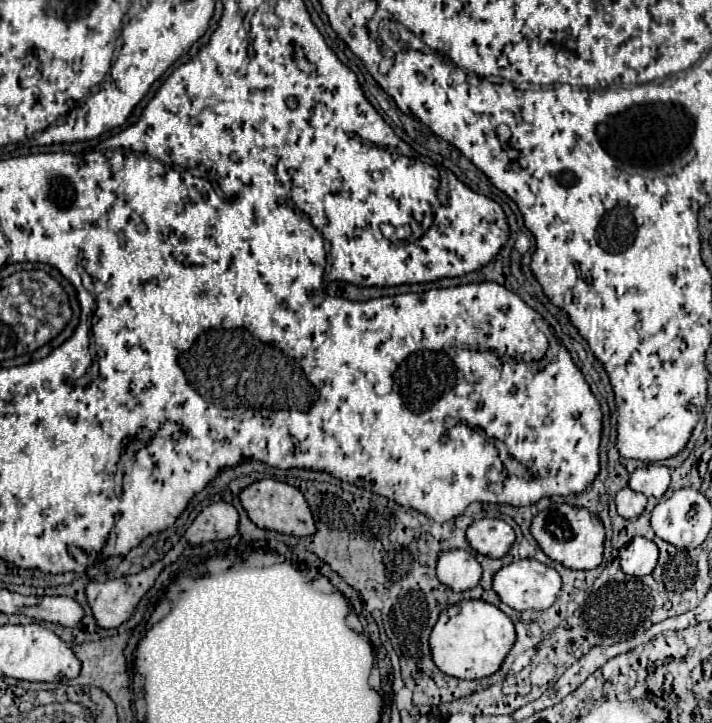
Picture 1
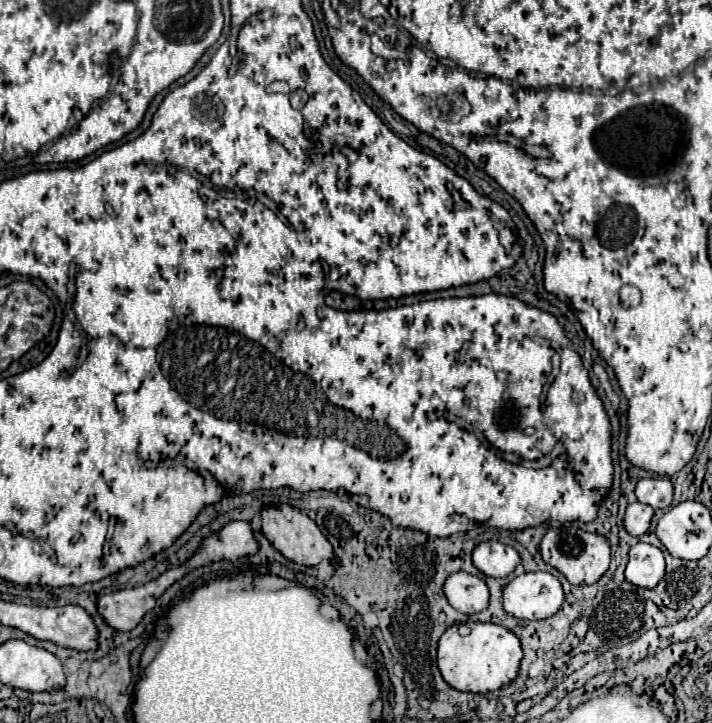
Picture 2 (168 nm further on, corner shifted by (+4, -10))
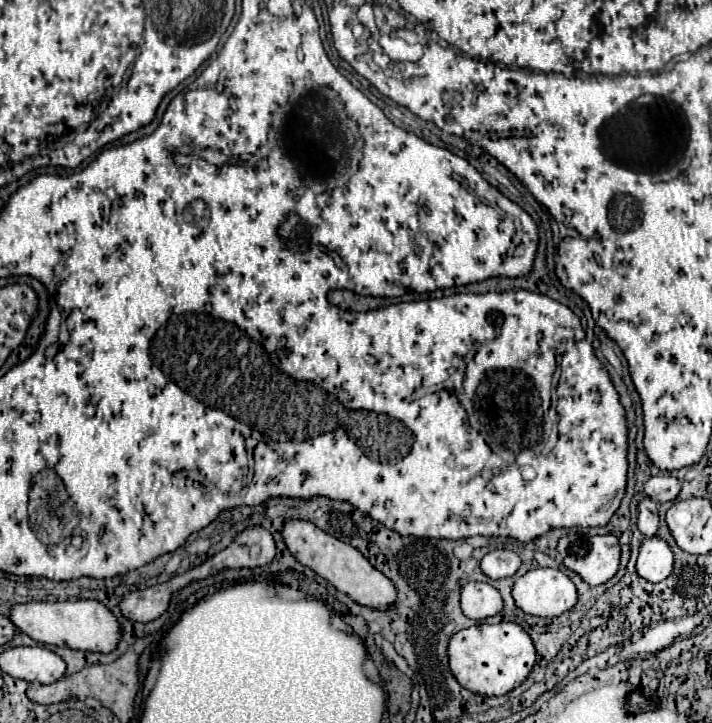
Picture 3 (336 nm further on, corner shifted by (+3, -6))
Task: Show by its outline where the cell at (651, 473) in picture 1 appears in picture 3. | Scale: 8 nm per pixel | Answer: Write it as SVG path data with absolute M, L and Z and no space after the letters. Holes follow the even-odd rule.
M672 474L652 476L644 484L644 494L658 504L674 500L678 496L678 492L680 492L680 482Z

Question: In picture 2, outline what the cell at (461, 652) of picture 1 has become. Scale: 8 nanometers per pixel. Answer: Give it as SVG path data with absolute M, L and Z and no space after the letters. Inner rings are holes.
M469 622L469 634L463 636L459 626L451 626L439 640L437 664L443 674L443 680L463 692L485 694L489 690L499 690L501 686L513 682L519 674L523 650L519 638L499 624L481 624Z

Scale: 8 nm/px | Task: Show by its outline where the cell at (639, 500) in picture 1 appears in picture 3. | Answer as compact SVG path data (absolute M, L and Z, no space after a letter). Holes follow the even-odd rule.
M644 496L638 504L638 530L648 538L658 530L658 508L656 502L652 502L648 496Z

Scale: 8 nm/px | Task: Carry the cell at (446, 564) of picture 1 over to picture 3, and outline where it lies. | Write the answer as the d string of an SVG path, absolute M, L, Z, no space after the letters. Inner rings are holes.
M468 582L462 586L460 606L468 618L482 620L496 616L502 610L502 598L488 582Z

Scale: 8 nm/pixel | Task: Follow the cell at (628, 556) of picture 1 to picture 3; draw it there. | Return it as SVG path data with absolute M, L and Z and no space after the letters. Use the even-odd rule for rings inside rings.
M646 538L640 546L636 572L648 582L662 582L672 574L674 556L662 538Z

